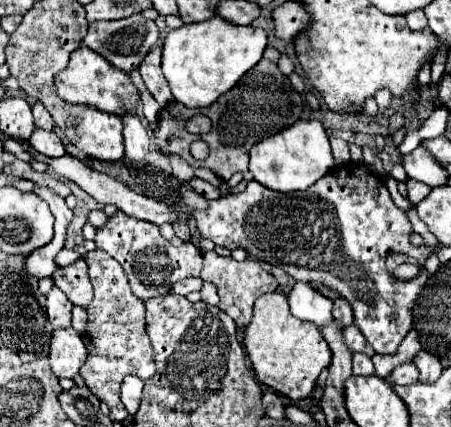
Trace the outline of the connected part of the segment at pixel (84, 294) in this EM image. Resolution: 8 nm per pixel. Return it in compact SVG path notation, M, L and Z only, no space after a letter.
M82 259L64 267L64 271L54 277L54 283L66 293L66 297L74 305L88 307L92 303L94 289L90 287L90 277L86 275L86 263Z

